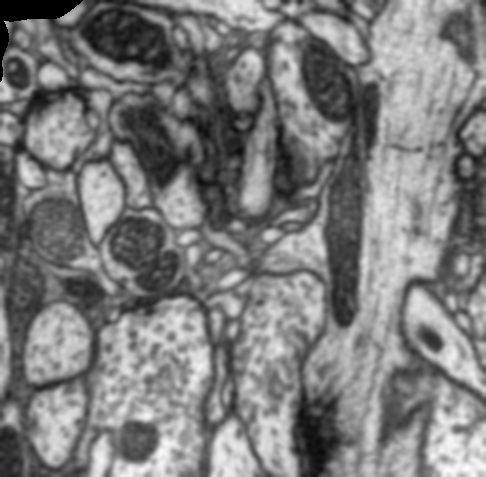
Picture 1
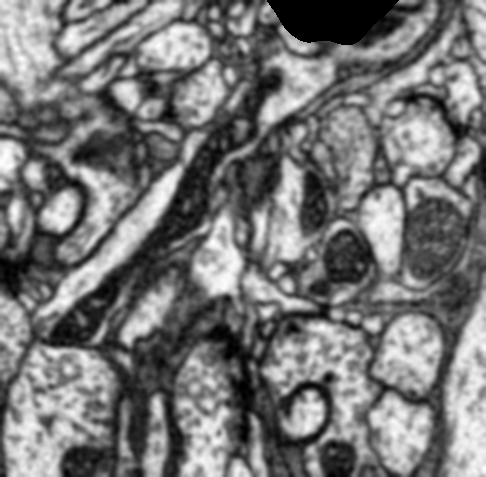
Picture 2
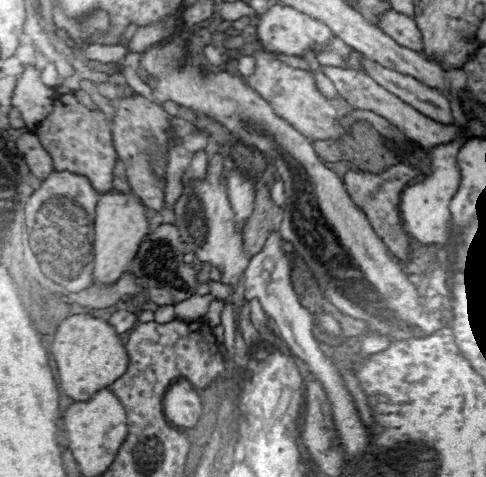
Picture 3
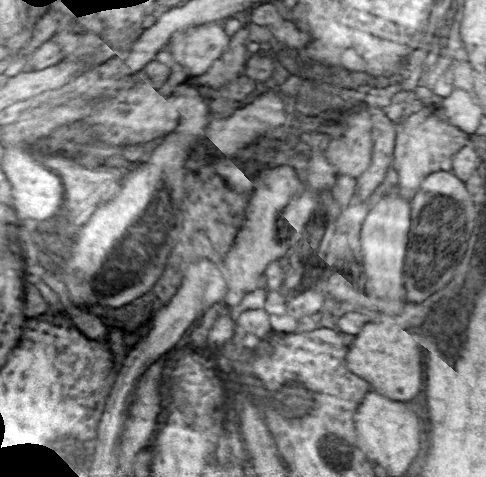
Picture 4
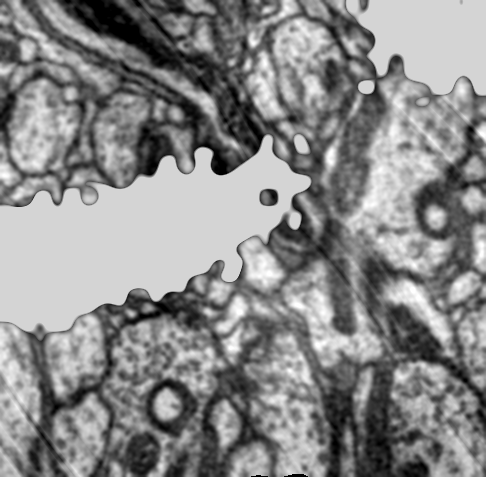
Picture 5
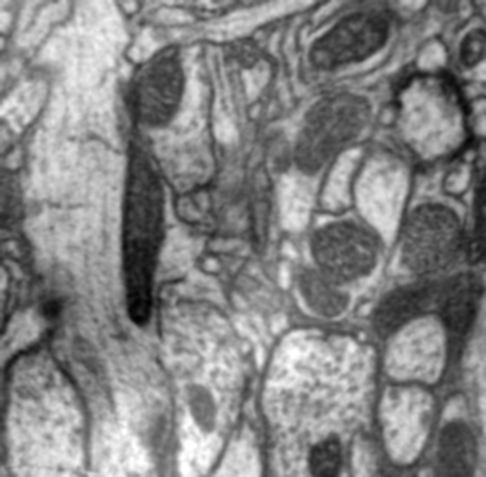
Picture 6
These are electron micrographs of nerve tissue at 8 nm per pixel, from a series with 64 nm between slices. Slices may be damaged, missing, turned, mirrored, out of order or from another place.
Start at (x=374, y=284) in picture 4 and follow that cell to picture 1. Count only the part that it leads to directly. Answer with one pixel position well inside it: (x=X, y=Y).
(x=102, y=196)

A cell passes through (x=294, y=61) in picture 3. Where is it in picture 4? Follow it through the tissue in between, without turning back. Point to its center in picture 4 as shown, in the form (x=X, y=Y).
(x=228, y=67)

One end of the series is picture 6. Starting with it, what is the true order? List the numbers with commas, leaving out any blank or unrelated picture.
6, 1, 5, 2, 3, 4

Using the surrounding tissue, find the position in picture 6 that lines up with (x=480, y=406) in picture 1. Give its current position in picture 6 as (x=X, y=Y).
(x=14, y=365)

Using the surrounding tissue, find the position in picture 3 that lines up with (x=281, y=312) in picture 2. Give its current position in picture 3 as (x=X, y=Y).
(x=210, y=310)

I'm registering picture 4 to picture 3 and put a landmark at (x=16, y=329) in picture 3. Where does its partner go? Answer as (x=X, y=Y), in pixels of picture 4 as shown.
(x=480, y=341)

